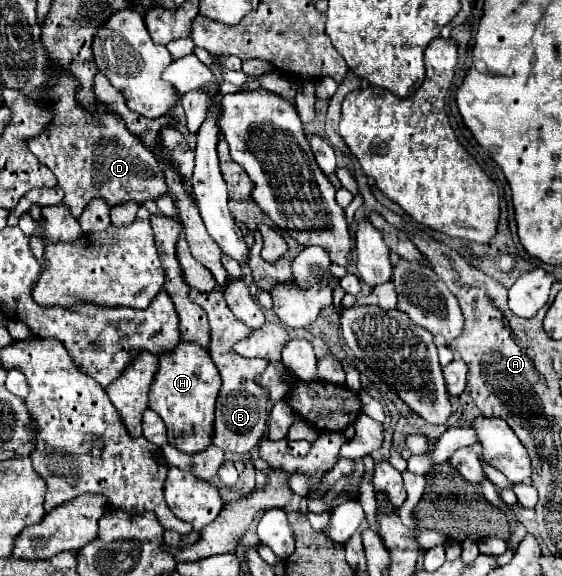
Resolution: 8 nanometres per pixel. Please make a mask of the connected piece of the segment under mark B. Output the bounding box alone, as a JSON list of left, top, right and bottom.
[191,290,269,454]

